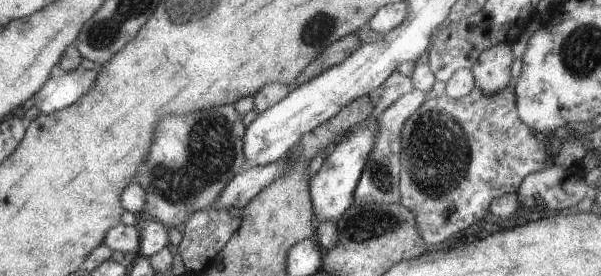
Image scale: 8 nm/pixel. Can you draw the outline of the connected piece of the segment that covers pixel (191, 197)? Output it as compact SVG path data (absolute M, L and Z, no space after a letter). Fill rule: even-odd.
M216 105L214 109L204 107L200 111L190 111L184 115L174 115L174 113L162 115L152 129L152 141L146 151L146 159L134 173L134 181L142 187L146 195L144 209L141 212L142 218L158 220L167 228L176 227L186 221L196 210L208 207L217 195L220 195L226 183L240 172L240 167L246 161L242 153L244 130L242 118L232 105ZM188 145L198 145L198 147L196 151L188 153Z

